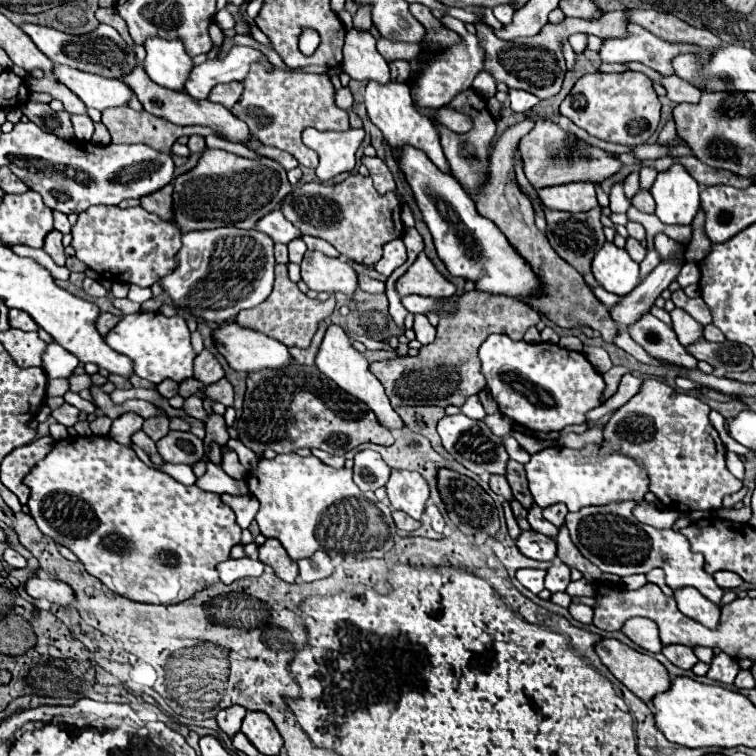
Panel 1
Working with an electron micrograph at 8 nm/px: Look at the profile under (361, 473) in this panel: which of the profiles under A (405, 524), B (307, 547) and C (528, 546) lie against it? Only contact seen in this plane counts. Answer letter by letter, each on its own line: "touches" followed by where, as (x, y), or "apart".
A: apart
B: touches (358, 486)
C: apart

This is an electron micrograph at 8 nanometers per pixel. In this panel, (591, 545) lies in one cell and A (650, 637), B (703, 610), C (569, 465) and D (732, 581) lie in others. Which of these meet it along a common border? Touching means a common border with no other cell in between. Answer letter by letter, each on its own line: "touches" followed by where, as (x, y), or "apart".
A: apart
B: touches (699, 592)
C: touches (596, 506)
D: touches (717, 583)

